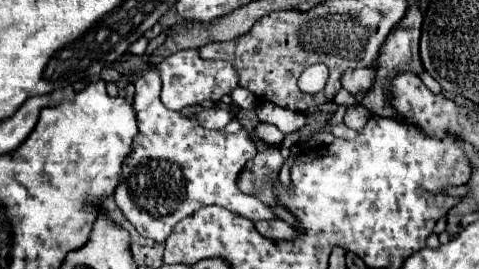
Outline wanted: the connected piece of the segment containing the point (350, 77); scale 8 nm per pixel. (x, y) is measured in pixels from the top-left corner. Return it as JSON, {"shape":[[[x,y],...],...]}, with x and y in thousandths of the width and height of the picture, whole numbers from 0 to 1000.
{"shape":[[[766,249],[766,257],[741,257],[741,264],[720,264],[712,286],[712,316],[716,331],[724,331],[729,346],[745,346],[758,353],[775,331],[783,294],[783,257]]]}

